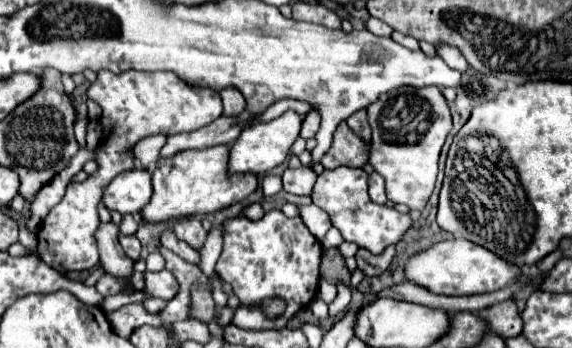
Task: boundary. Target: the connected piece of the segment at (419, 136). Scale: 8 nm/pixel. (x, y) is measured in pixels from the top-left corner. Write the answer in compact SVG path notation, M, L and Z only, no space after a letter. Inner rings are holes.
M403 86L403 90L383 94L367 112L373 130L369 164L385 178L387 198L391 202L407 204L411 210L423 210L433 194L439 154L451 130L451 112L441 90L435 86L429 86L427 90Z

